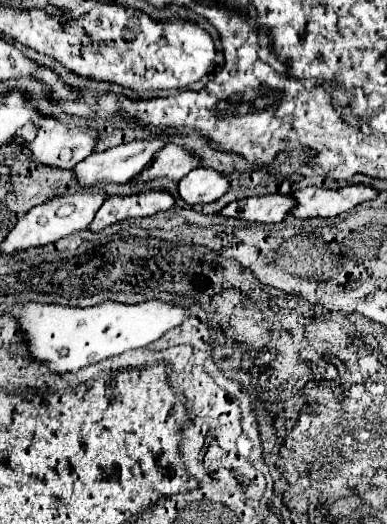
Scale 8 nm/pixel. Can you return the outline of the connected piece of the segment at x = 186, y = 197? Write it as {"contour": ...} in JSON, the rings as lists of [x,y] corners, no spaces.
{"contour":[[[195,167],[177,183],[177,193],[187,205],[211,203],[219,199],[227,189],[227,179],[213,169]]]}

